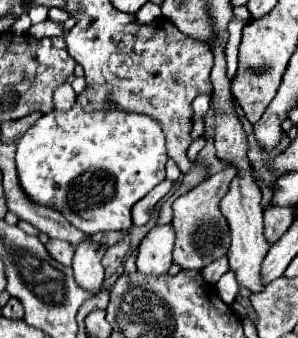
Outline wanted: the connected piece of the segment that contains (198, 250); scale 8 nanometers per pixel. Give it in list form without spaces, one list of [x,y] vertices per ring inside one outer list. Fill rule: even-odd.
[[[227,166],[219,170],[217,174],[209,176],[203,184],[187,192],[185,196],[177,198],[173,204],[173,226],[177,232],[175,238],[175,250],[173,250],[173,262],[179,264],[181,268],[191,268],[191,270],[203,270],[211,262],[219,260],[221,256],[227,254],[229,250],[229,224],[227,218],[219,210],[219,202],[223,194],[227,194],[231,180],[235,178],[237,170],[233,166]]]

